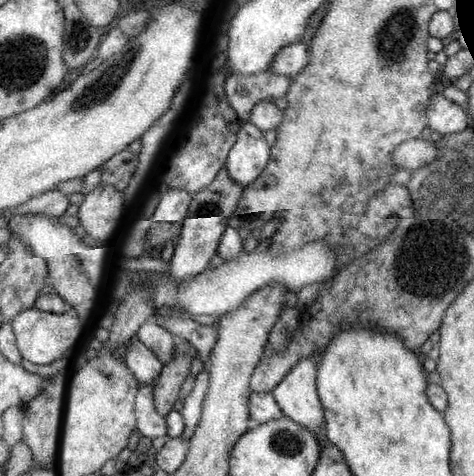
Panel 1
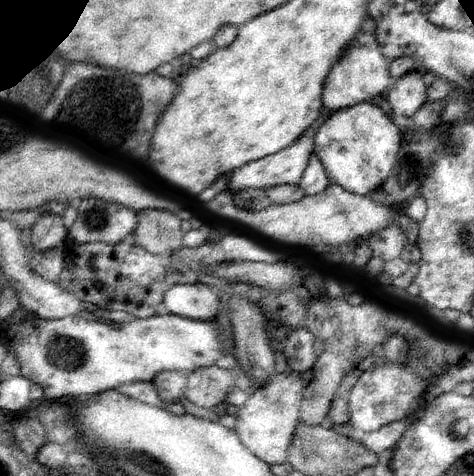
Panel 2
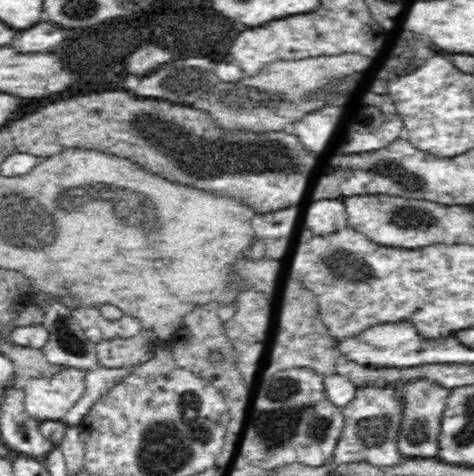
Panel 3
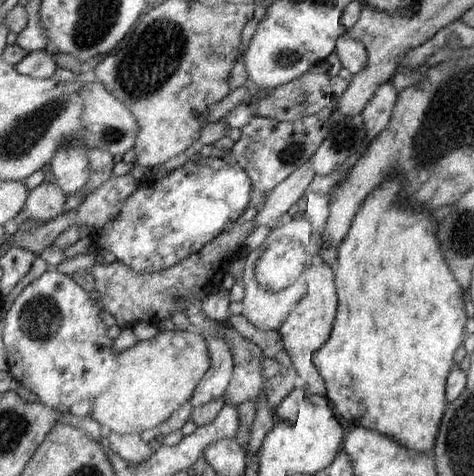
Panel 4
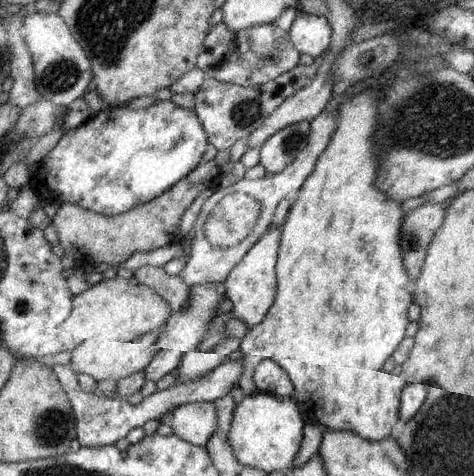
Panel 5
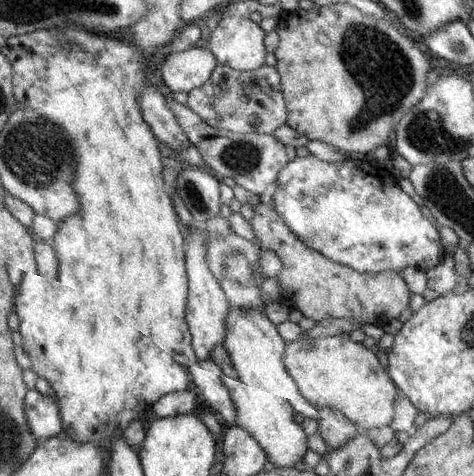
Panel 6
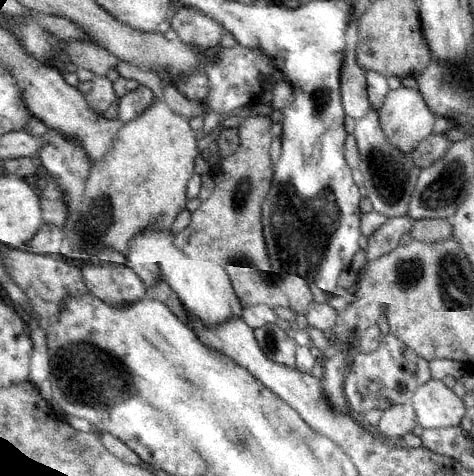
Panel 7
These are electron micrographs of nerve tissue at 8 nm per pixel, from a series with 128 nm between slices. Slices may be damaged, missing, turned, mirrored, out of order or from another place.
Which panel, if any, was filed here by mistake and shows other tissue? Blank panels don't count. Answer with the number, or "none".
3

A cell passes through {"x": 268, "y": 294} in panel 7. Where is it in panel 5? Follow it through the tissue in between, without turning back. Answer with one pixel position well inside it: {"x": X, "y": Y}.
{"x": 89, "y": 238}

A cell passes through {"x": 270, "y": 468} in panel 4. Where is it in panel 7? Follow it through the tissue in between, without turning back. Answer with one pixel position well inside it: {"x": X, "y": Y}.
{"x": 5, "y": 213}

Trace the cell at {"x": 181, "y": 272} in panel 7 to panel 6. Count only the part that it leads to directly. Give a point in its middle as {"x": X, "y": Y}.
{"x": 261, "y": 409}

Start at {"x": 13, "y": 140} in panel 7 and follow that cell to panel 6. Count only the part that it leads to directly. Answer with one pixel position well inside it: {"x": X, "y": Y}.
{"x": 241, "y": 456}

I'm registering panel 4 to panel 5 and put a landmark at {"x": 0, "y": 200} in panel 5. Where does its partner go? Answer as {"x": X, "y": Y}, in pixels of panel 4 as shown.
{"x": 50, "y": 264}

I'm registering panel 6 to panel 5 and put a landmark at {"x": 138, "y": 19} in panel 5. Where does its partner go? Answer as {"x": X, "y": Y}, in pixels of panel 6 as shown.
{"x": 351, "y": 77}

